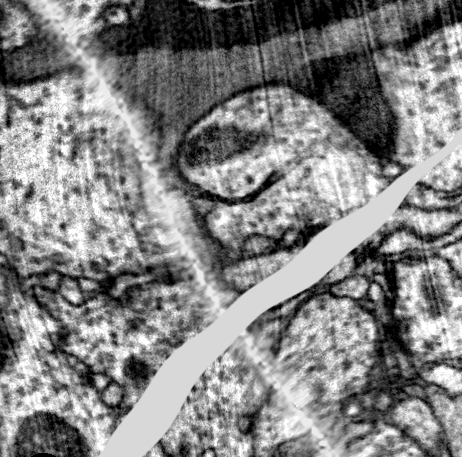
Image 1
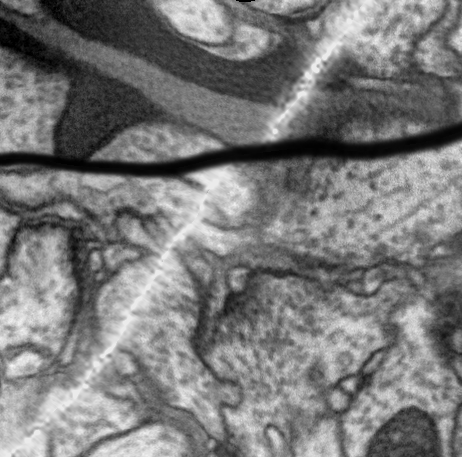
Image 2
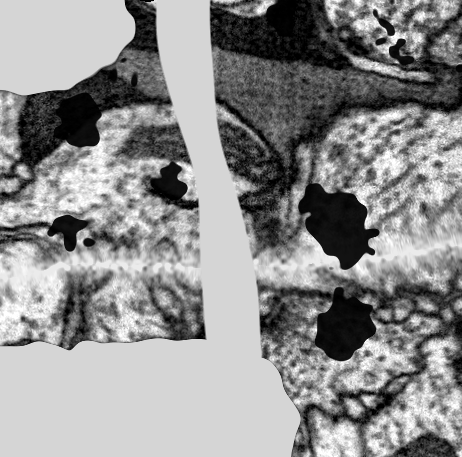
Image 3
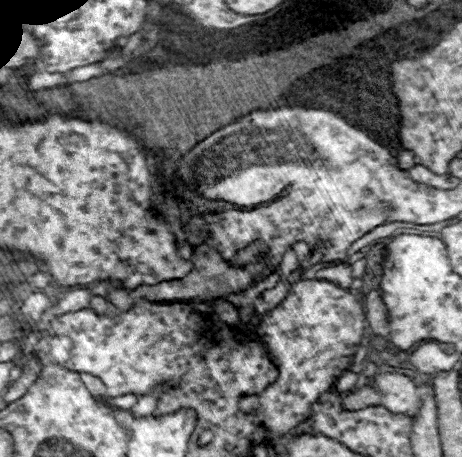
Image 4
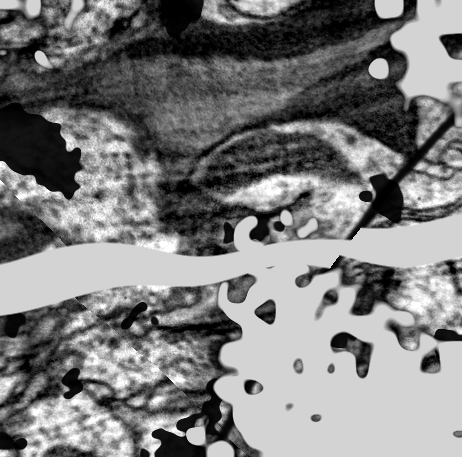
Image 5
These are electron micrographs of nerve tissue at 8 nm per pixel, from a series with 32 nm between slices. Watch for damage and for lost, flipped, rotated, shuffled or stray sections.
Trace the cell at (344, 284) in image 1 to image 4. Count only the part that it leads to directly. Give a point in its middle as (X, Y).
(340, 274)

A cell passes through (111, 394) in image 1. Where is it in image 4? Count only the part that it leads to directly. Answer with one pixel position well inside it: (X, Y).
(147, 403)

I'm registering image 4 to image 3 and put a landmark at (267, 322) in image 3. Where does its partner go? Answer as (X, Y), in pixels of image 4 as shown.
(225, 329)

